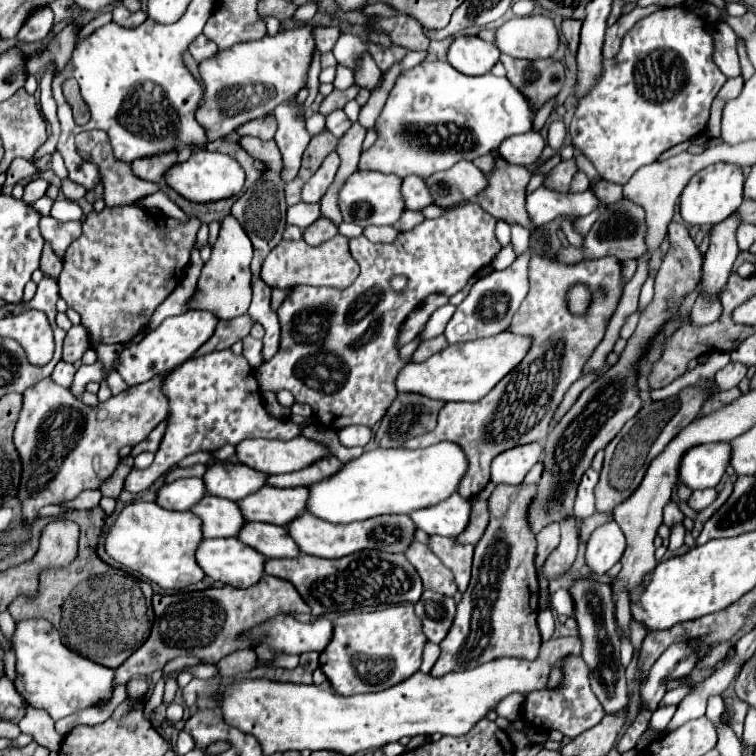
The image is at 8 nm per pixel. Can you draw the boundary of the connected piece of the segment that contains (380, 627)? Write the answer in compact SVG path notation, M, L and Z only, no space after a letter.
M399 604L399 606L391 606L385 610L377 610L377 612L341 614L335 620L335 630L333 630L331 642L321 652L321 670L329 678L331 686L341 696L353 696L353 694L363 694L363 692L379 692L379 690L387 690L387 688L407 680L409 676L413 676L419 670L425 644L427 644L427 638L421 630L419 618L413 612L413 604Z

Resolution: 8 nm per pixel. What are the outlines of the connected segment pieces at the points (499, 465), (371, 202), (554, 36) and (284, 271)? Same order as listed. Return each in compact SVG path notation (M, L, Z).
M531 442L523 446L509 448L493 458L491 480L495 484L521 484L527 472L535 466L543 452L541 442Z
M357 170L347 178L339 194L339 208L343 214L343 222L355 222L363 228L375 226L391 226L405 212L405 200L401 194L401 178L397 174L381 174L375 170Z
M523 16L507 20L497 28L495 44L509 56L539 60L555 54L559 48L559 34L549 16Z
M337 234L329 242L321 246L309 246L305 240L281 240L265 258L263 268L261 268L261 278L265 284L275 286L275 288L289 288L293 284L311 284L311 286L349 286L357 274L359 274L359 264L353 260L349 254L347 238Z

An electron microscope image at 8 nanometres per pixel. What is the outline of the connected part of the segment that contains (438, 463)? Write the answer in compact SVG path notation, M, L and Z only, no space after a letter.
M447 440L433 444L429 448L423 448L423 450L373 448L369 452L363 452L363 456L347 462L347 466L339 474L331 476L315 486L309 486L311 496L307 502L307 512L315 514L327 522L335 522L335 524L349 524L349 522L367 520L367 518L381 516L381 514L411 514L415 510L435 506L435 504L447 500L449 496L453 496L459 490L463 476L467 474L467 464L469 464L469 460L467 460L463 448L457 446L455 442L447 442Z

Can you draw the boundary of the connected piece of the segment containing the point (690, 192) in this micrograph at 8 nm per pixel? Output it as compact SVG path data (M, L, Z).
M717 162L711 164L703 170L699 170L689 184L685 186L679 206L681 206L681 216L689 224L719 224L725 218L729 218L743 202L743 184L745 184L745 174L739 166L729 164L729 162Z

